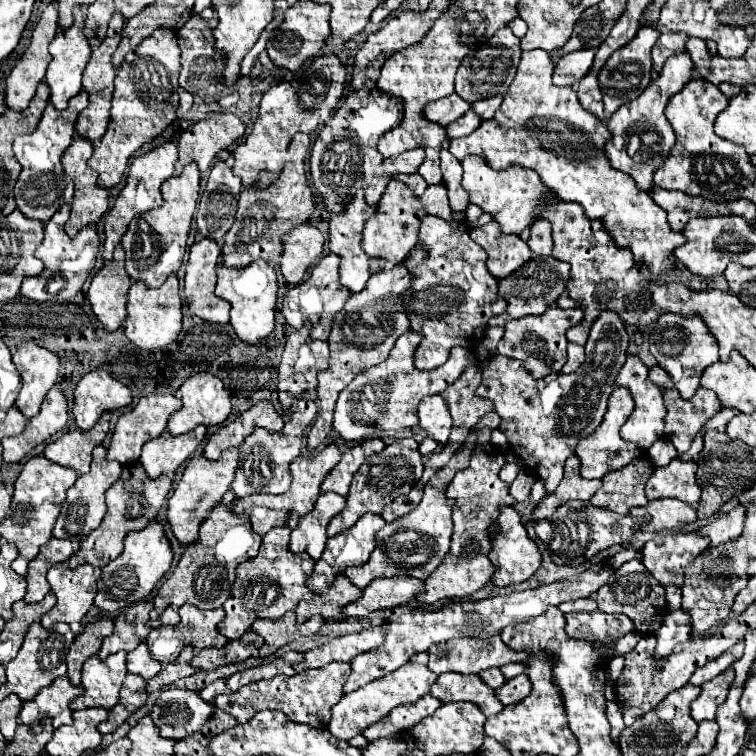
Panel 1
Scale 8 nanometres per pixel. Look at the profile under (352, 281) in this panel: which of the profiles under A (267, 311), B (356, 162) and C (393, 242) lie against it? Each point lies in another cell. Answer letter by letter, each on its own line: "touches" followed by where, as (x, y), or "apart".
A: apart
B: touches (364, 198)
C: touches (362, 232)

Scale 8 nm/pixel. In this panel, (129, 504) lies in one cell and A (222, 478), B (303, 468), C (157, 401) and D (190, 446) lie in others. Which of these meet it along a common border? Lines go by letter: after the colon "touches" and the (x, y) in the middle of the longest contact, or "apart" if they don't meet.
A: touches (168, 496)
B: apart
C: touches (129, 463)
D: touches (149, 475)

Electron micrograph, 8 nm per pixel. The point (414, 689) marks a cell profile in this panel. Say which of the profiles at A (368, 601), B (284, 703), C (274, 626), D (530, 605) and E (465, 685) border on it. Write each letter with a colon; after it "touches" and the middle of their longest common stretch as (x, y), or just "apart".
A: apart
B: touches (332, 708)
C: apart
D: touches (378, 678)
E: touches (433, 683)

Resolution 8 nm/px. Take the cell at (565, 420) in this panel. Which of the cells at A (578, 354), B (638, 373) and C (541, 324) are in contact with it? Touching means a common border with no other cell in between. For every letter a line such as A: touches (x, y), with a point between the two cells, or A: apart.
A: touches (580, 366)
B: touches (620, 370)
C: touches (524, 367)

